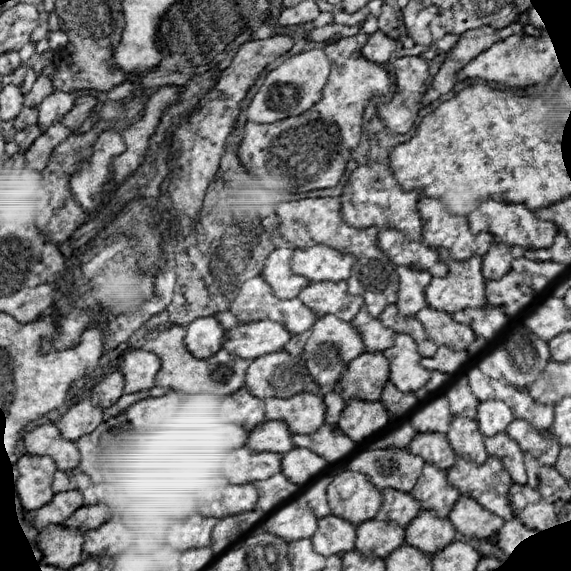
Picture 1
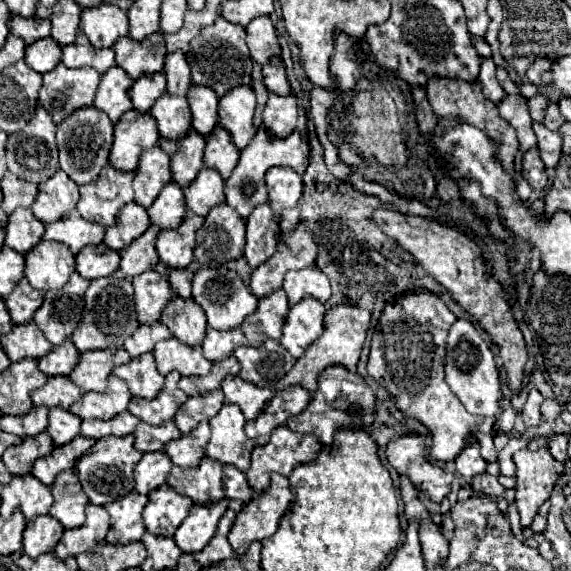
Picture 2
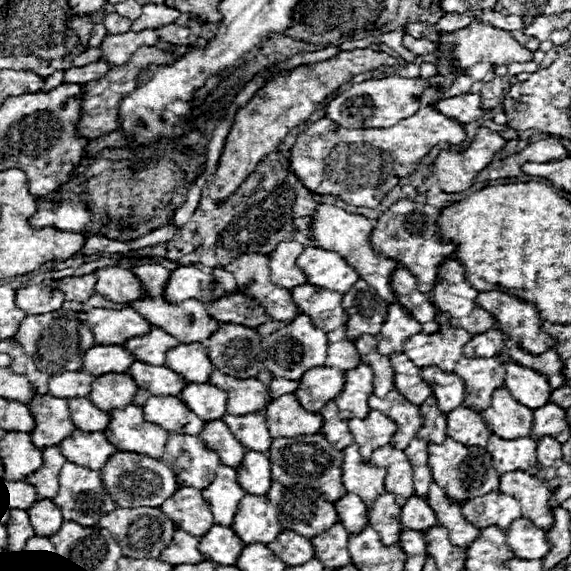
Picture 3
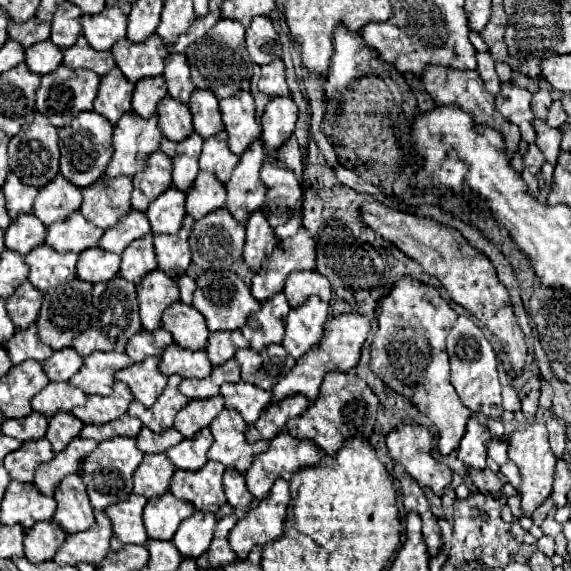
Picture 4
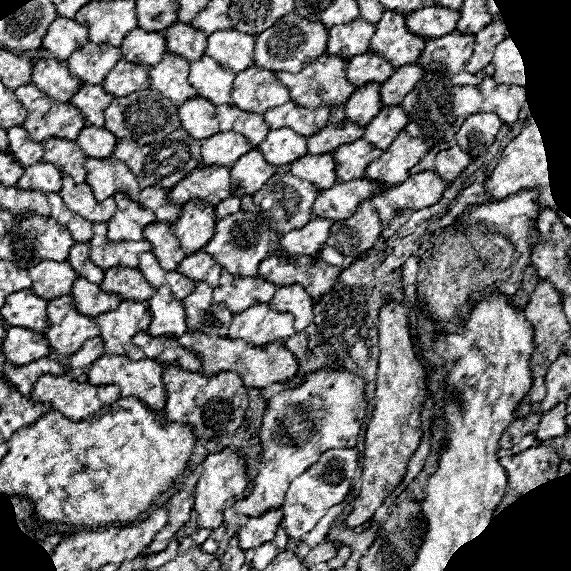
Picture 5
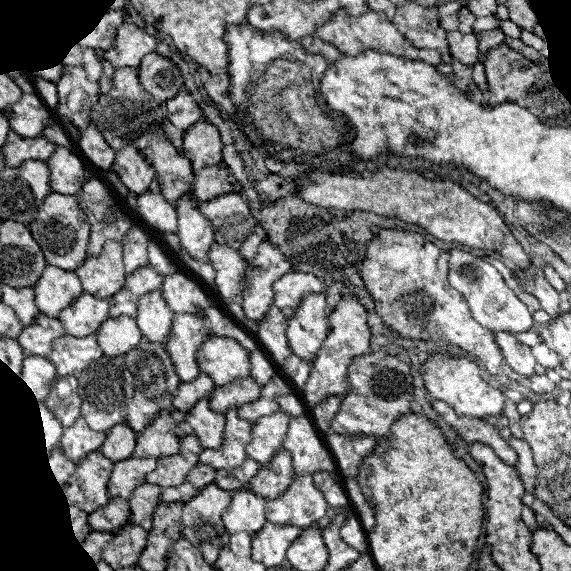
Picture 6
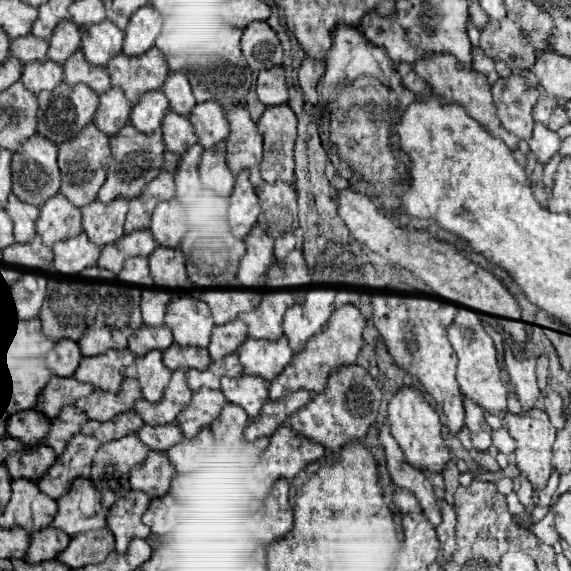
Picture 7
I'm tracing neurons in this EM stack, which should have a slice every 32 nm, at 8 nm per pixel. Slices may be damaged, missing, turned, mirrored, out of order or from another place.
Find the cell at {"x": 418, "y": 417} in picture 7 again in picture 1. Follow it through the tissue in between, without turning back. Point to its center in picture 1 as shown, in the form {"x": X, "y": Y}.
{"x": 399, "y": 113}

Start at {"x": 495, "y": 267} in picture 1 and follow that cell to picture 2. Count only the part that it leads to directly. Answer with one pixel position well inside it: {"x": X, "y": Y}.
{"x": 236, "y": 487}

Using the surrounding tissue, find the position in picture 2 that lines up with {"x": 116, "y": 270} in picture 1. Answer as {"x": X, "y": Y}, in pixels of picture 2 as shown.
{"x": 379, "y": 136}

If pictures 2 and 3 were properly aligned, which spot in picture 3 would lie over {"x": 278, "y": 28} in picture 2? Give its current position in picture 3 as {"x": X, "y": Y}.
{"x": 28, "y": 281}

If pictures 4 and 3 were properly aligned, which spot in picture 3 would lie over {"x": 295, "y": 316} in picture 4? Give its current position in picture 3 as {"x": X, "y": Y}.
{"x": 316, "y": 277}

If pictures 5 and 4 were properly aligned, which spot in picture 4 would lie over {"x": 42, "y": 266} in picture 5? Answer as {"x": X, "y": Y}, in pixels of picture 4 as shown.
{"x": 136, "y": 479}

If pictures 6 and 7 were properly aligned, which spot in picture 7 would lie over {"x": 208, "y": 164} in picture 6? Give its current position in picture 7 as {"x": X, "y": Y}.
{"x": 277, "y": 146}

